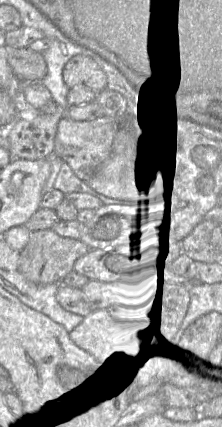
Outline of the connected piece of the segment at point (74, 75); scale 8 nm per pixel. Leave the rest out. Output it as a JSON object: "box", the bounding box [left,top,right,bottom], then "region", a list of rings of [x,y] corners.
{"box":[63,55,107,91],"region":[[[75,55],[63,68],[63,80],[69,87],[88,87],[101,91],[107,86],[107,77],[100,66],[85,55]]]}

